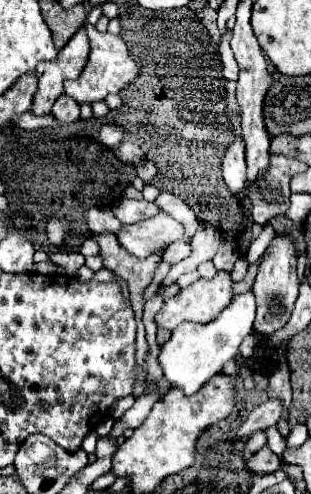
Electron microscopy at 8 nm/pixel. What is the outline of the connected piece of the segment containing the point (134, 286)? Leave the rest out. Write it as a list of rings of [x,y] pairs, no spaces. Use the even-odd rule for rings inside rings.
[[[109,232],[97,234],[97,236],[95,236],[95,240],[97,240],[97,242],[99,242],[99,246],[101,246],[101,256],[103,256],[103,264],[105,264],[105,268],[113,270],[119,278],[123,278],[123,280],[129,284],[129,292],[131,292],[131,306],[133,306],[133,312],[135,312],[135,320],[137,323],[135,360],[136,362],[141,362],[141,367],[146,373],[145,382],[150,382],[145,366],[145,358],[149,348],[146,340],[145,327],[142,322],[143,300],[141,300],[141,294],[143,294],[143,290],[145,290],[145,288],[153,282],[153,274],[155,274],[155,270],[159,268],[161,254],[151,254],[151,256],[147,256],[147,258],[135,258],[135,256],[127,254],[127,250],[123,250],[123,246],[119,246],[119,240],[115,238],[115,234],[109,234]]]

